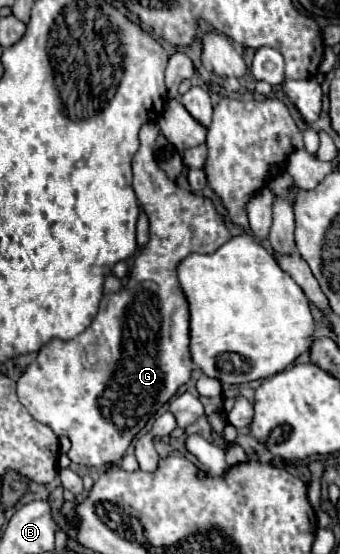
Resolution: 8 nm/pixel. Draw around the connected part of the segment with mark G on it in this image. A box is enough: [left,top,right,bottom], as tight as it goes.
[16,123,230,467]

